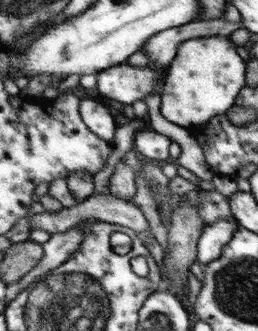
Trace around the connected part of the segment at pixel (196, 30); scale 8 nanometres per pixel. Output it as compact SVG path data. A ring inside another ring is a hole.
M193 20L187 25L168 28L149 38L143 52L149 58L149 65L157 68L168 67L173 62L181 42L201 36L231 34L237 28L241 28L241 22L231 24L225 20L211 20L211 22Z

